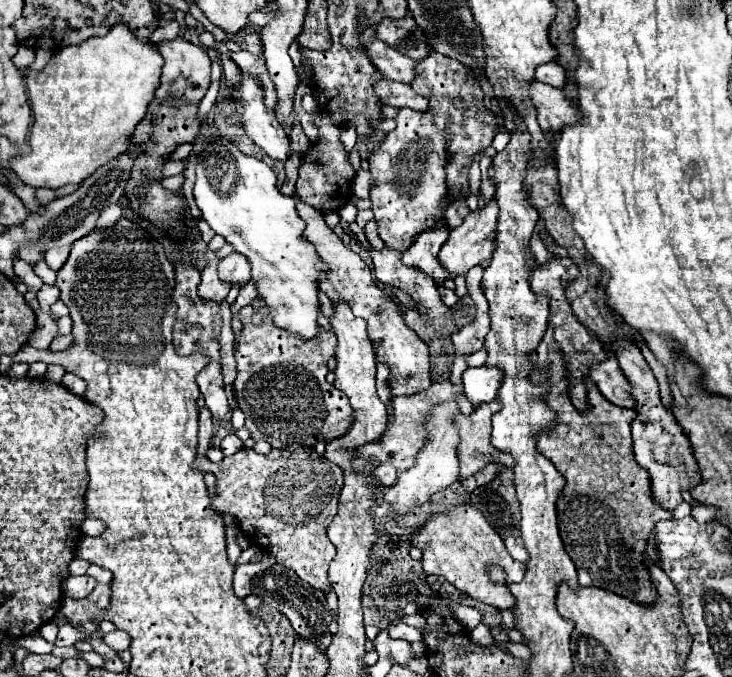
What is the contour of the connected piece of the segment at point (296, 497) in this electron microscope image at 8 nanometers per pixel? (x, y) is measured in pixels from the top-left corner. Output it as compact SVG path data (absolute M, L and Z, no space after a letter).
M241 448L235 456L223 458L223 462L213 464L201 456L197 456L197 470L213 472L217 478L217 496L213 498L213 508L219 512L229 512L239 522L239 528L245 536L249 536L257 546L275 554L277 562L285 568L291 568L301 580L309 582L313 588L323 592L331 590L331 582L327 578L329 567L335 558L335 548L327 538L327 526L337 514L339 494L343 488L343 470L337 464L325 460L315 450L271 450L269 454L257 454L253 448Z

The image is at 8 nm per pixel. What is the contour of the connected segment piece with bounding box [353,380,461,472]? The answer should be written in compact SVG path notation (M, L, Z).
M433 382L429 390L411 394L411 396L393 396L391 398L391 408L393 414L387 418L385 432L381 434L379 440L363 444L361 448L353 450L353 470L355 472L365 472L369 464L391 464L399 472L405 468L413 466L413 452L421 448L421 416L425 416L425 408L431 408L439 400L455 400L455 394L461 392L461 386L453 386L451 382Z

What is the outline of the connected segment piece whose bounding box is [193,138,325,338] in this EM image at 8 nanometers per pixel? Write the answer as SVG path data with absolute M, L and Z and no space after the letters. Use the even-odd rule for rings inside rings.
M213 138L203 144L203 152L197 156L195 164L195 186L193 196L195 202L203 214L203 220L209 222L209 226L225 236L227 242L233 244L235 252L241 252L251 260L253 268L253 280L257 284L259 296L267 302L267 306L273 308L273 320L277 326L289 328L291 332L297 332L299 336L315 336L317 332L317 282L319 272L325 270L325 264L315 254L315 248L301 238L301 232L305 230L305 222L297 216L295 202L291 196L283 196L277 190L277 178L273 170L257 160L255 156L243 154L235 144L231 144L225 138Z

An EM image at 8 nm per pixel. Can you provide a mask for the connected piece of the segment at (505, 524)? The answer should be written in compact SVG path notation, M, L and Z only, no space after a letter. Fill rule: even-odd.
M501 466L503 472L495 476L489 484L477 488L471 494L471 504L493 524L493 528L505 536L519 536L519 504L513 488L513 472L509 466Z

